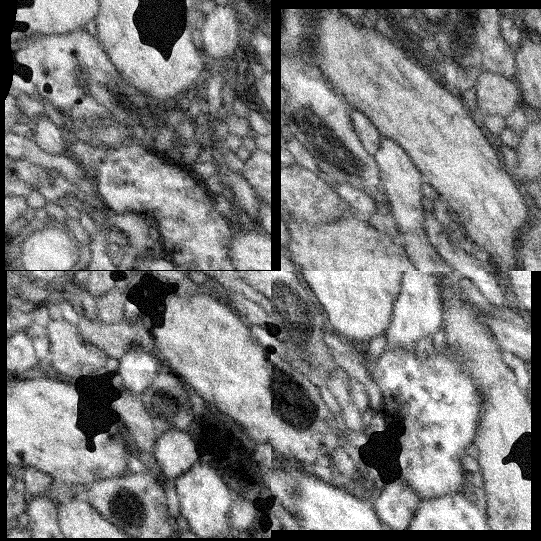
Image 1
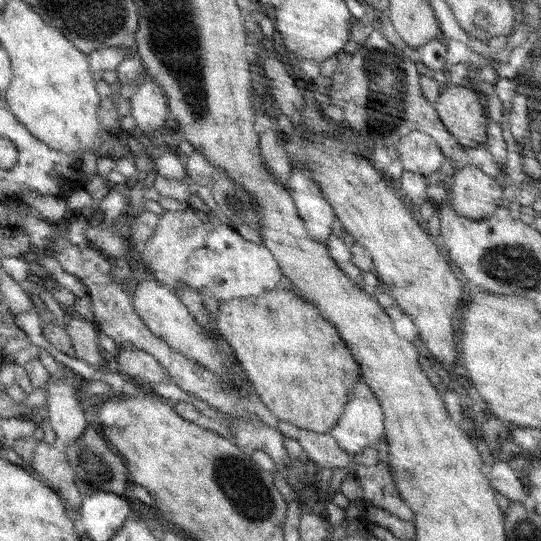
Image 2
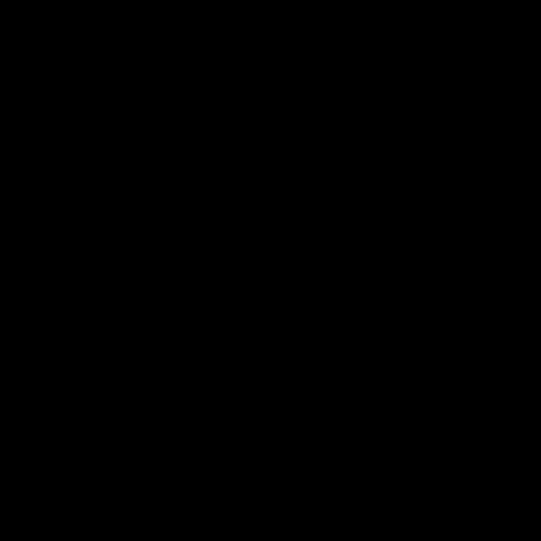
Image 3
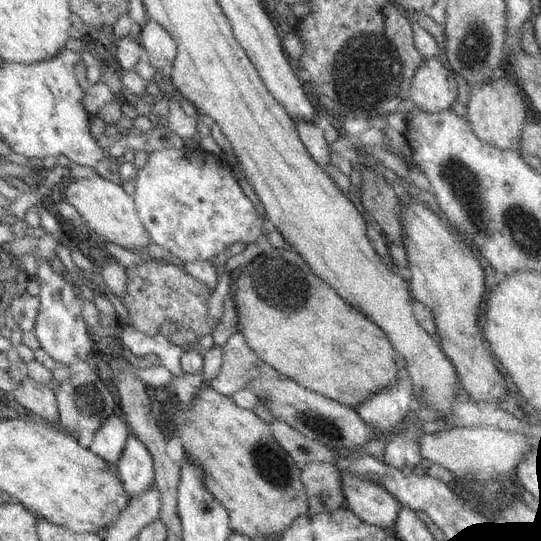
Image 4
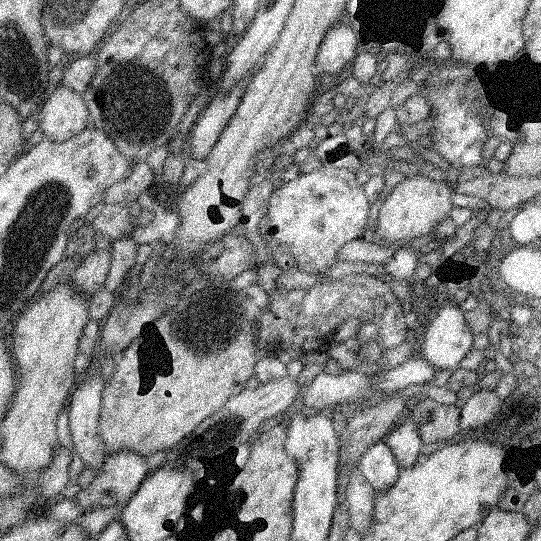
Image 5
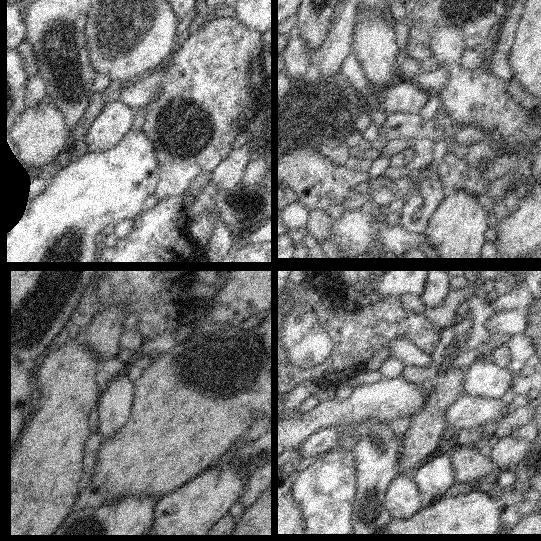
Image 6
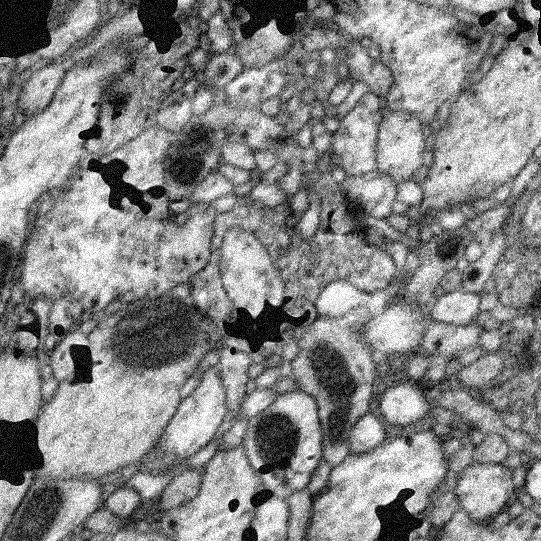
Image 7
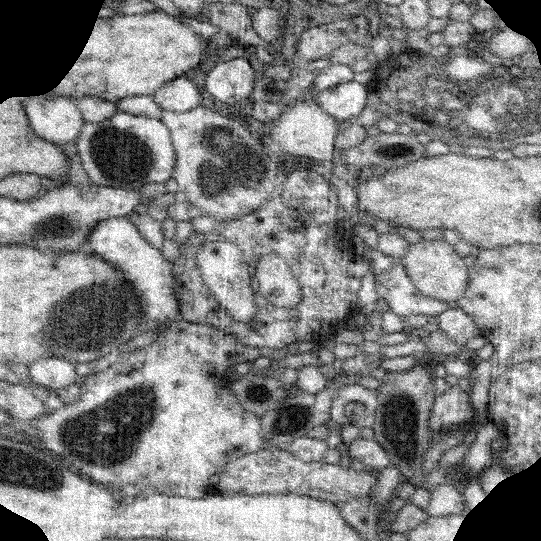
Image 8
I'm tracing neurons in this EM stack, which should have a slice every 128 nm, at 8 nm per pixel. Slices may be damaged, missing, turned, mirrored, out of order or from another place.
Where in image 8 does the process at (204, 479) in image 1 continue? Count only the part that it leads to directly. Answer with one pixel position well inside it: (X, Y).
(180, 94)

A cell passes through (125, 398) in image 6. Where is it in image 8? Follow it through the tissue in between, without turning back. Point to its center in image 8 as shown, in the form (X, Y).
(54, 373)

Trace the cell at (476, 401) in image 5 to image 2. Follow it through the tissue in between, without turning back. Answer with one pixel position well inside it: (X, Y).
(48, 461)

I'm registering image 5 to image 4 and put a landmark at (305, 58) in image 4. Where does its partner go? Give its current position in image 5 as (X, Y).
(194, 84)

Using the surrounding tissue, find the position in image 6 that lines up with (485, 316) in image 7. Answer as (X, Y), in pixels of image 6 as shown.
(528, 391)

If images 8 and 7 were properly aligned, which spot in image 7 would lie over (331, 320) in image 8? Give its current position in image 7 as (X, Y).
(290, 173)

